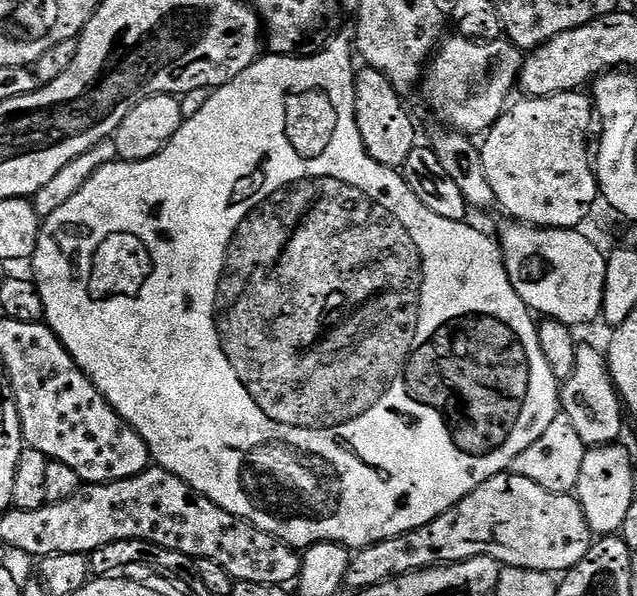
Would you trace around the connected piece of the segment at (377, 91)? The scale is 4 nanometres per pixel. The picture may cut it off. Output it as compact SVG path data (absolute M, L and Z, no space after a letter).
M363 66L354 76L354 116L364 149L380 165L401 169L416 146L414 123L402 104L403 96L376 69Z

